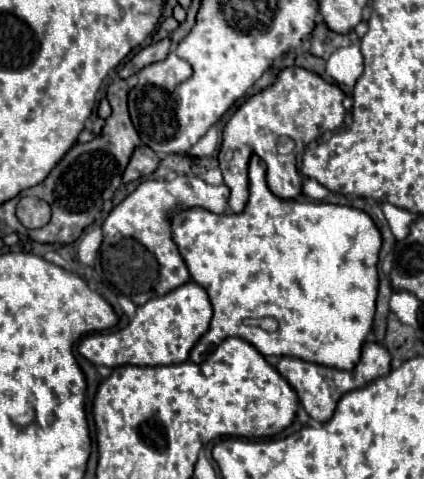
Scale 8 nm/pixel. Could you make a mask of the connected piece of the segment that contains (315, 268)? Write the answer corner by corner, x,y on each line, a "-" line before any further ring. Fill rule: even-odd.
252,154
252,158
250,158
248,178
250,178
250,198
248,198
248,204
246,204
244,212
240,212
240,214
212,214
212,212
208,212
204,208
188,208
184,212
178,212
172,218
172,240
176,242
184,262
188,266
190,278
208,292
210,304
212,304
212,310
214,310
214,316
212,316
208,332
190,350
190,360
194,364
200,364
200,360
204,360
204,356
208,352
212,352
212,348
216,348
222,340
226,340
228,336
238,336
238,338
246,340
248,344
252,344
262,356
294,356
294,358
300,358
300,360
306,360
306,362
312,362
312,364
322,364
322,366
330,366
330,368
338,368
338,370
352,370
358,364
358,360
360,360
360,348
364,344
364,338
372,330
374,308
376,308
376,294
378,294
376,262
378,262
378,252
380,252
380,244
382,244
382,236
380,236
376,224
372,222
372,218
366,212
362,212
358,208
338,206
338,204
322,204
322,202
284,200
284,198
274,196
270,192
268,184
266,184
266,178
264,178
264,162
256,154
-
258,316
278,318
278,330
276,332
250,330
248,326
242,324
244,318
258,318

